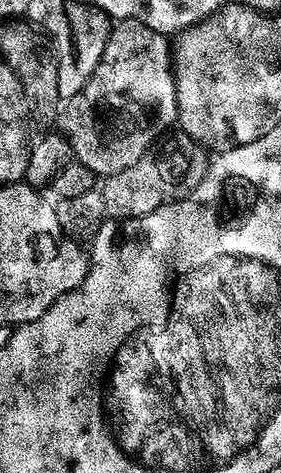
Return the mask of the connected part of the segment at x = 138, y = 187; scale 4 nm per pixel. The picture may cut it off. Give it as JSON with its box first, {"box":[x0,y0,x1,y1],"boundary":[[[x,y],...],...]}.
{"box":[100,133,211,220],"boundary":[[[174,133],[151,146],[144,156],[140,156],[140,160],[136,160],[136,164],[101,179],[100,189],[104,196],[107,219],[125,220],[148,216],[164,204],[184,200],[194,191],[196,184],[204,180],[211,160],[207,147],[186,134]]]}

